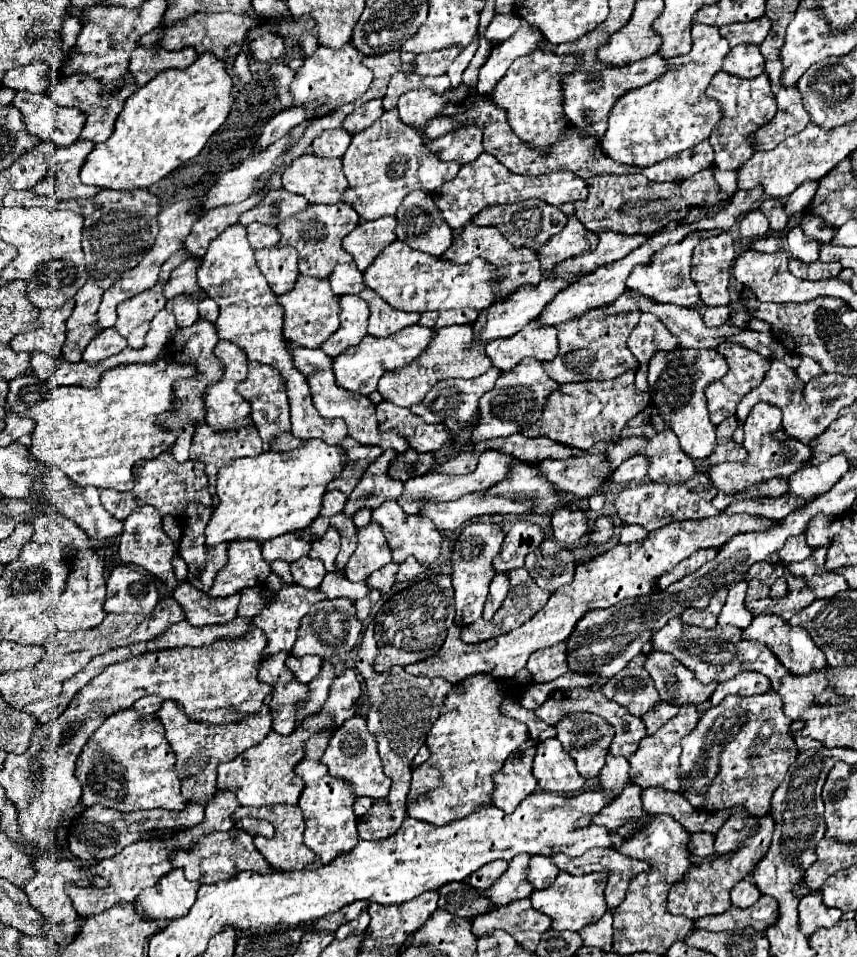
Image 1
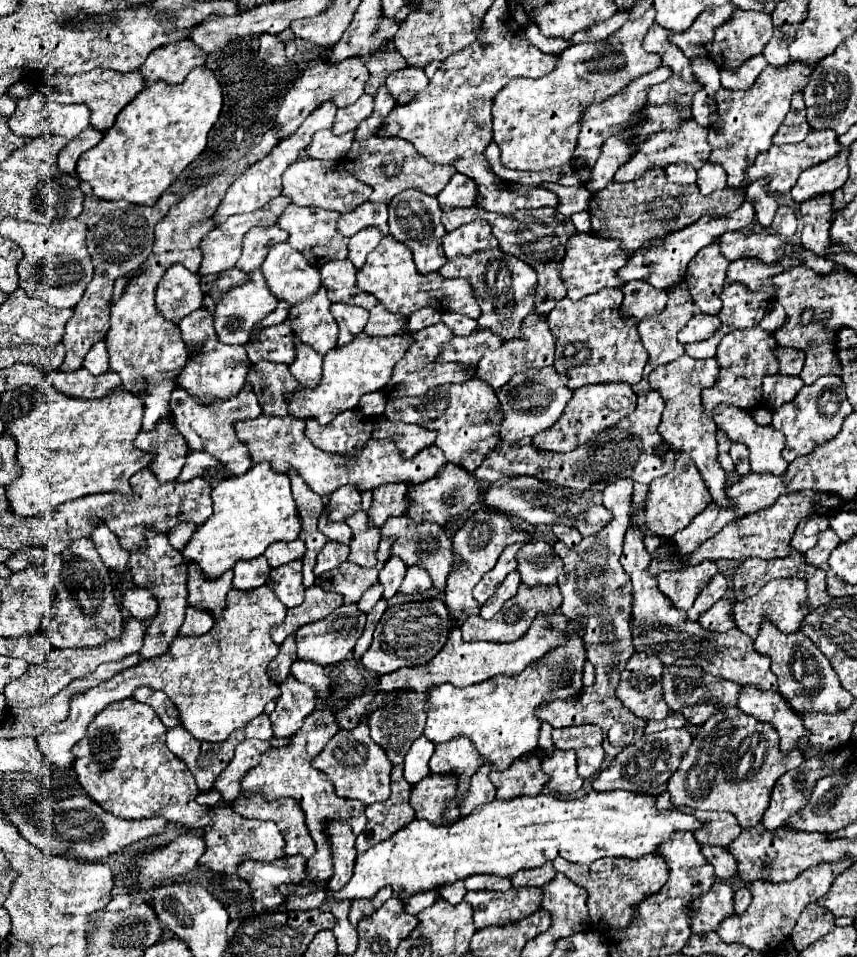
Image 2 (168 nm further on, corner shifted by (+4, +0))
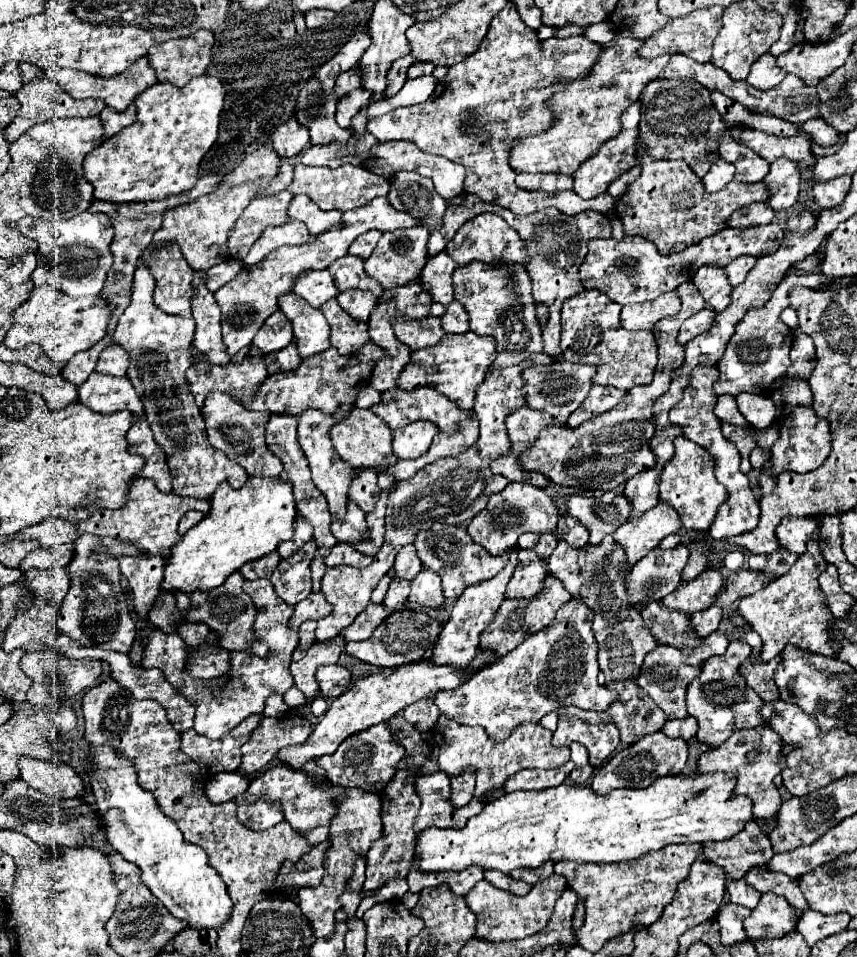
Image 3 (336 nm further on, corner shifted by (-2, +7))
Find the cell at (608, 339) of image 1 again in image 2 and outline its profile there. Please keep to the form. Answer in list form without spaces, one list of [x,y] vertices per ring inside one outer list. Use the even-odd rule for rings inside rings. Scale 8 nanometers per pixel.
[[[604,288],[596,294],[588,294],[582,300],[574,302],[564,298],[558,302],[554,312],[550,312],[548,326],[556,338],[556,360],[554,368],[560,374],[568,376],[568,386],[572,390],[588,384],[638,384],[642,380],[642,370],[648,362],[648,352],[640,342],[640,334],[630,322],[622,322],[618,314],[622,306],[620,288]]]

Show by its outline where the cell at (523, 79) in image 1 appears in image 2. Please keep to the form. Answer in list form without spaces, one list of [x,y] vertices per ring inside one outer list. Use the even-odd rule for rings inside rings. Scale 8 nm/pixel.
[[[654,8],[646,12],[646,18],[626,22],[620,30],[610,34],[606,40],[600,42],[584,42],[570,46],[560,54],[562,66],[554,70],[554,74],[548,74],[546,78],[514,78],[510,86],[502,88],[498,92],[498,98],[494,100],[492,106],[492,118],[494,118],[494,142],[500,148],[500,162],[502,166],[510,170],[526,170],[526,172],[540,172],[556,166],[564,166],[570,162],[572,152],[578,142],[580,134],[580,120],[584,110],[592,102],[604,102],[606,98],[618,94],[624,86],[628,86],[634,78],[652,72],[660,66],[660,56],[658,54],[648,54],[642,48],[642,40],[646,36],[648,26],[654,22]]]

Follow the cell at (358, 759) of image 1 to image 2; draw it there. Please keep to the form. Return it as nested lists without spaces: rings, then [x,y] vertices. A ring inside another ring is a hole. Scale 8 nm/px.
[[[366,722],[354,730],[340,730],[312,760],[312,766],[328,776],[328,780],[334,784],[336,794],[342,798],[356,798],[368,806],[390,796],[392,762],[386,756],[386,750],[370,738],[370,728]]]

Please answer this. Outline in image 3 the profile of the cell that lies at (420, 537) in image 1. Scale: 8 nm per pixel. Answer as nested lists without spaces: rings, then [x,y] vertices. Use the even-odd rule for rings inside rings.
[[[434,523],[432,529],[420,531],[420,535],[416,535],[412,545],[418,551],[422,565],[436,571],[442,577],[442,591],[444,591],[444,597],[450,601],[458,599],[468,585],[484,579],[492,579],[496,571],[500,571],[508,561],[508,553],[504,553],[502,557],[492,557],[486,553],[484,547],[472,543],[464,525],[456,527],[446,523]]]

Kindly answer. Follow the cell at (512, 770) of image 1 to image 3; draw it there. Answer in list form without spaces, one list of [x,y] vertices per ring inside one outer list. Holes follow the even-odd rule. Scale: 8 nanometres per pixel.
[[[566,763],[558,769],[528,769],[528,771],[518,771],[516,775],[512,775],[512,779],[508,779],[508,783],[504,783],[504,791],[516,791],[516,789],[528,789],[528,791],[538,791],[538,789],[546,789],[546,787],[556,787],[562,785],[564,779],[570,775],[570,771],[574,769],[574,763]]]

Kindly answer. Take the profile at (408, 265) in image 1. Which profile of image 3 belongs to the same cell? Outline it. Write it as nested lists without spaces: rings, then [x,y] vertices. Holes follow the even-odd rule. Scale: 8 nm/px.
[[[412,227],[412,229],[396,229],[392,233],[384,233],[374,249],[374,253],[364,261],[364,271],[376,279],[384,289],[400,287],[410,283],[412,279],[420,277],[420,269],[424,267],[424,251],[428,243],[428,229],[426,227]]]

